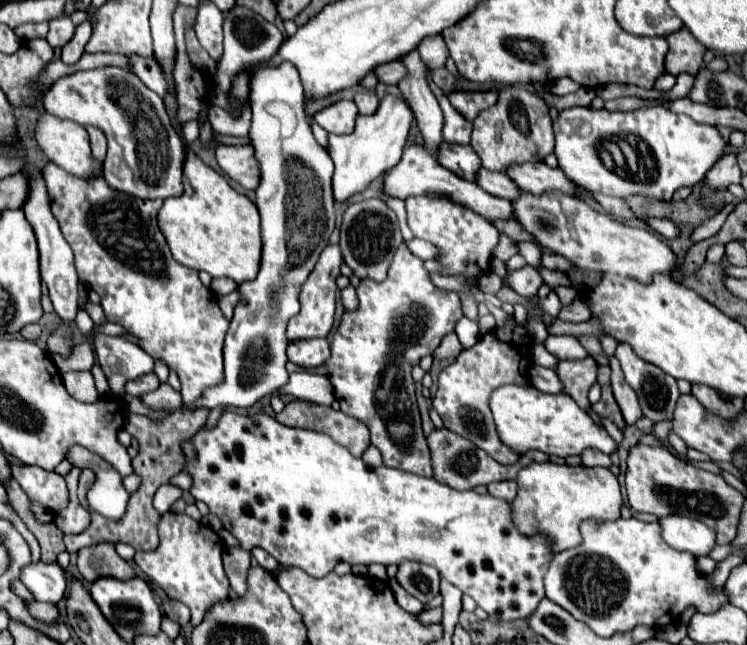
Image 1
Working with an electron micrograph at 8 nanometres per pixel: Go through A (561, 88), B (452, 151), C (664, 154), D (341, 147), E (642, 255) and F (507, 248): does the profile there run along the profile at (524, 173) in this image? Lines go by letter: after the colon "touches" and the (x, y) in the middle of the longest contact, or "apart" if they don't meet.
A: apart
B: apart
C: touches (567, 177)
D: apart
E: touches (546, 191)
F: apart

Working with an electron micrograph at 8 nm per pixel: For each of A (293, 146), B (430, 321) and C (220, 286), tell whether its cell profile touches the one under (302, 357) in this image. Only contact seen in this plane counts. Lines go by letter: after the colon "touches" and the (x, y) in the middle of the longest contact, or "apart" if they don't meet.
A: touches (286, 353)
B: touches (327, 358)
C: apart

